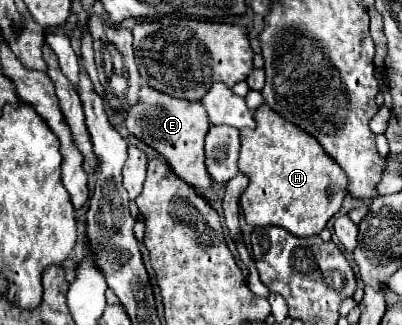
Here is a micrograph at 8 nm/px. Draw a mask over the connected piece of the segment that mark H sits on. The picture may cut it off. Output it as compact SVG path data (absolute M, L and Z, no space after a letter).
M267 104L255 110L255 120L255 130L241 130L243 146L239 156L241 172L249 174L249 186L239 202L247 224L253 228L283 226L295 236L319 234L327 226L329 218L341 208L341 202L347 196L347 176L343 174L343 170L339 170L339 166L335 166L335 162L331 162L331 158L327 158L327 154L323 154L315 138L305 134L305 130L301 130L299 126L283 120Z

